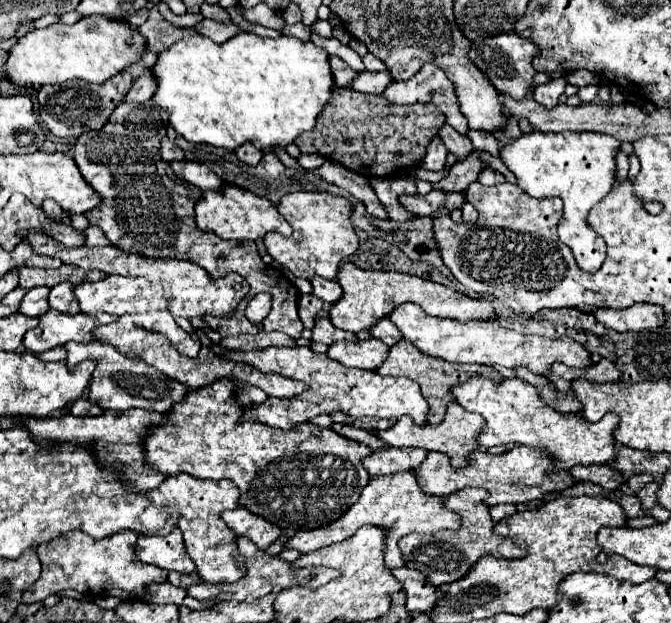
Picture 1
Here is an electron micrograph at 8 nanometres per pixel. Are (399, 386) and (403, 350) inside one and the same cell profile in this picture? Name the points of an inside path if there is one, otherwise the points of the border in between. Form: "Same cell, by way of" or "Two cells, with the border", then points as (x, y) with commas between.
Two cells, with the border (376, 372), (383, 376), (404, 376), (418, 383), (422, 395), (429, 405), (427, 424)

